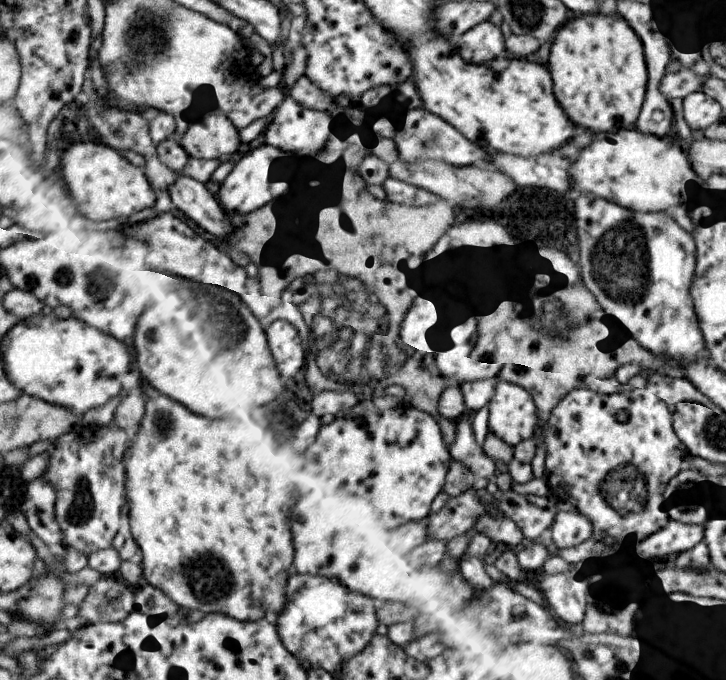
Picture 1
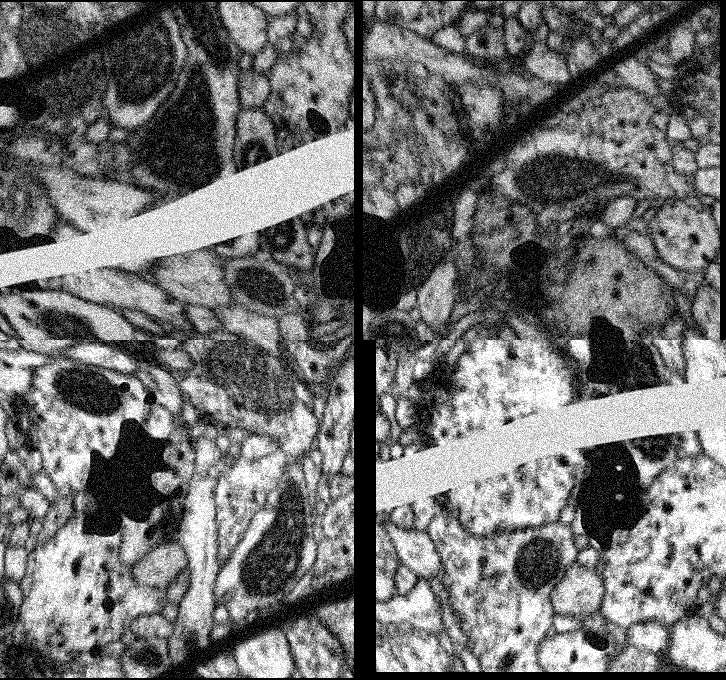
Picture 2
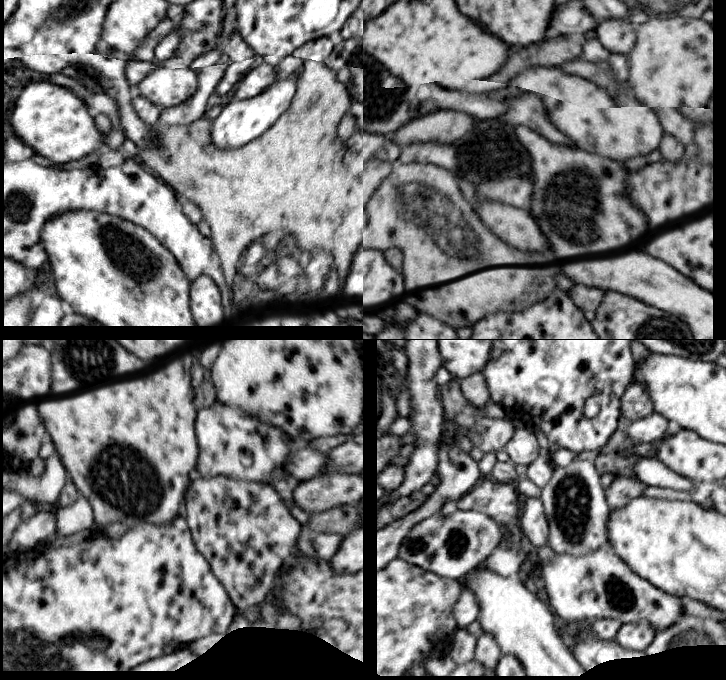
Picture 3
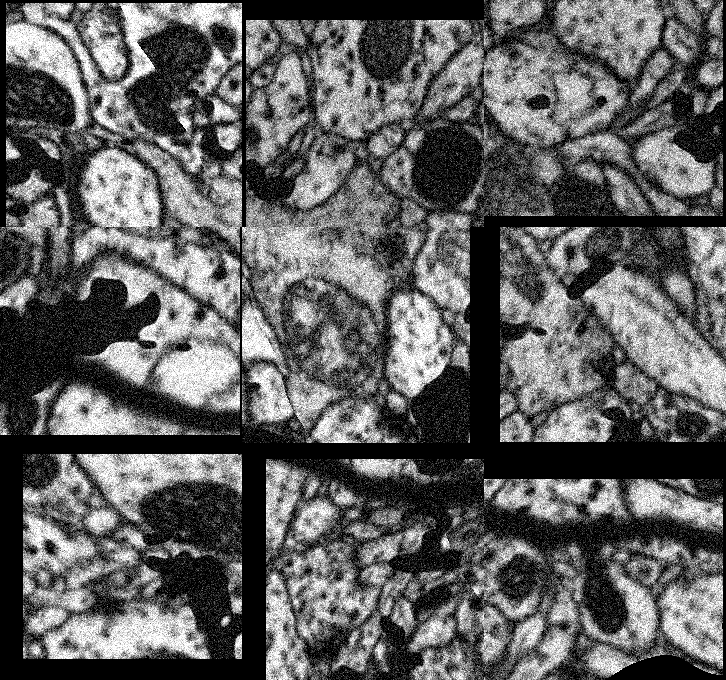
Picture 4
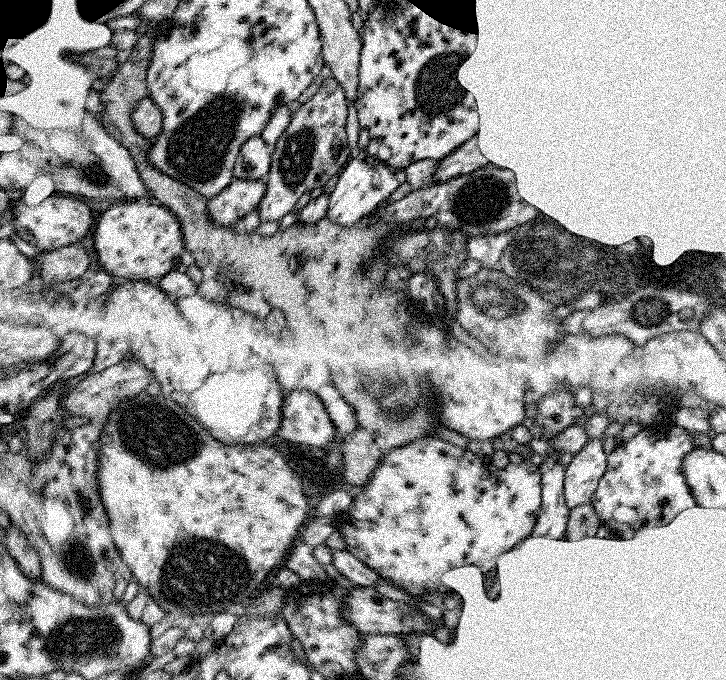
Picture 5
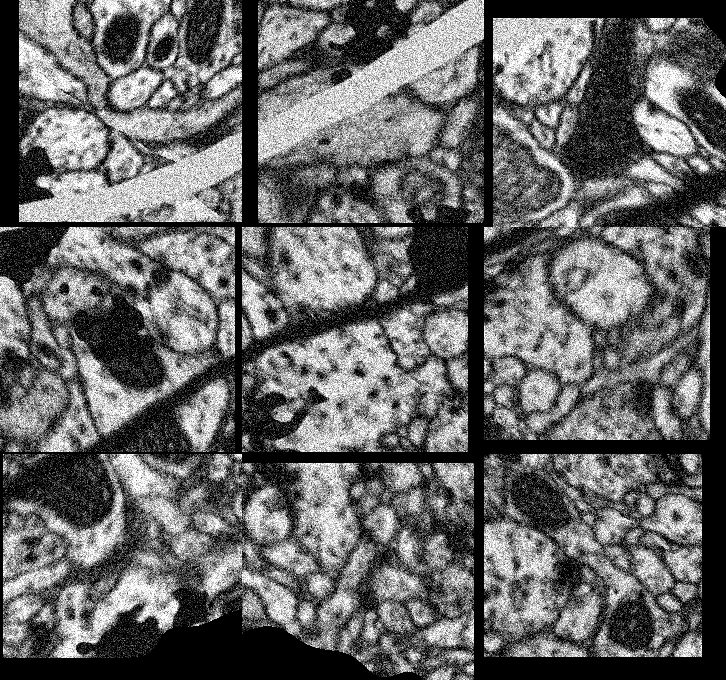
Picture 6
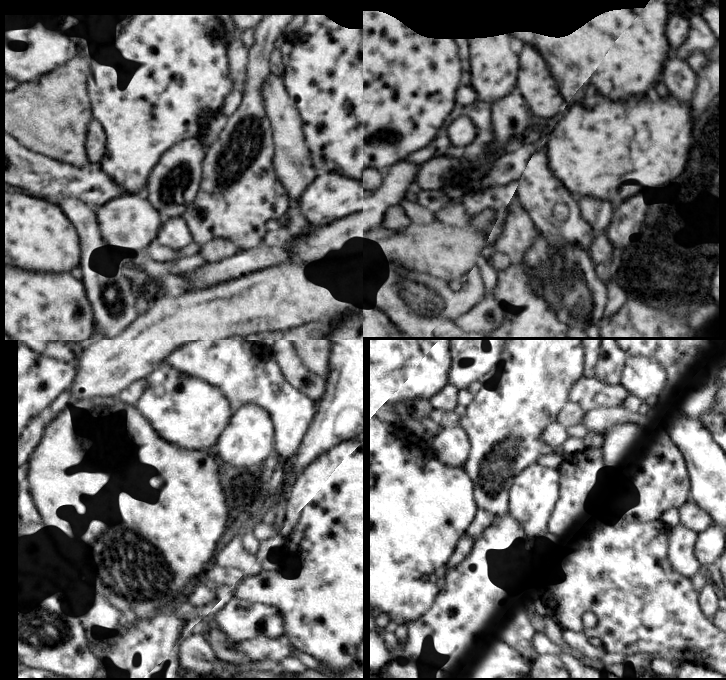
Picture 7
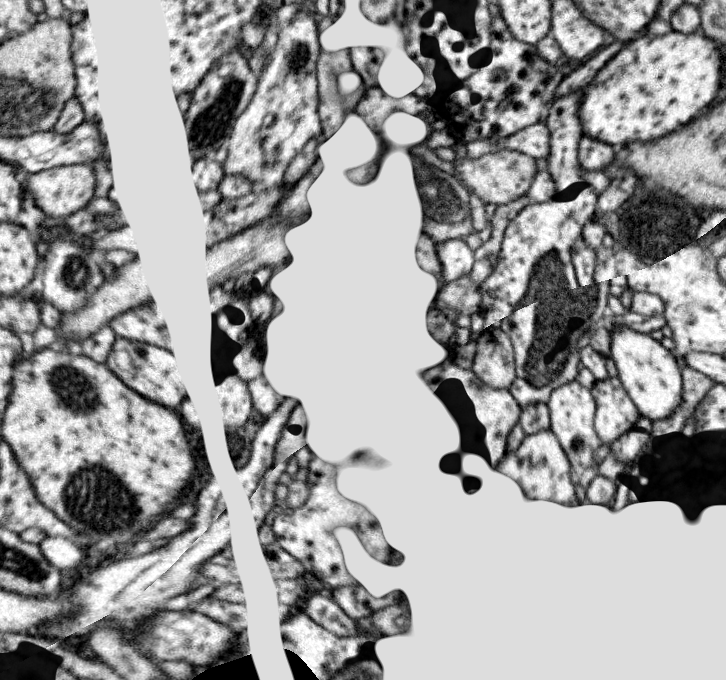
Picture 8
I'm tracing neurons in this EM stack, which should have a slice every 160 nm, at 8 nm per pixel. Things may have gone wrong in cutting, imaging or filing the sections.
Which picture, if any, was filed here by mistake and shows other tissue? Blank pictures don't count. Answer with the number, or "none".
2

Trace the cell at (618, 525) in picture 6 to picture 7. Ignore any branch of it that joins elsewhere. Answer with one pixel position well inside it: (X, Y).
(550, 673)

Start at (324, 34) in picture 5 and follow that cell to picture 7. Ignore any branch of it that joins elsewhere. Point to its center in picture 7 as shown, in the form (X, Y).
(293, 165)

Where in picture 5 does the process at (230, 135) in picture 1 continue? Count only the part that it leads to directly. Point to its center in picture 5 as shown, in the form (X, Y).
(239, 201)

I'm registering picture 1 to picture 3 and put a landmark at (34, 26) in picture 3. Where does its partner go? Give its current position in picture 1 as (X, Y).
(104, 82)

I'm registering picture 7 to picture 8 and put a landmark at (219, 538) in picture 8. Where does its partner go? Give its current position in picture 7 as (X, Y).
(191, 614)

